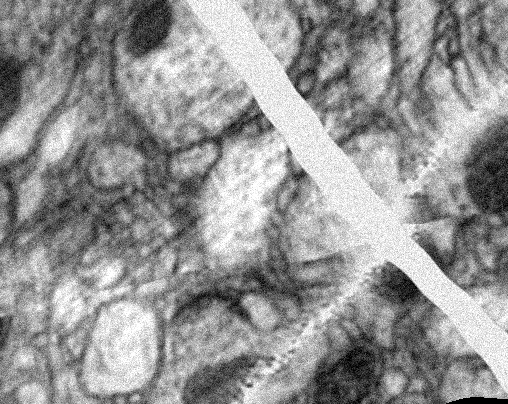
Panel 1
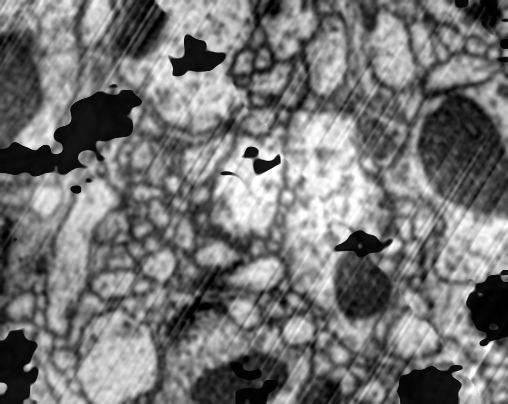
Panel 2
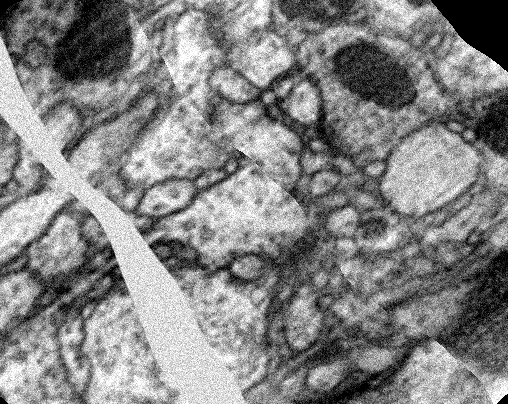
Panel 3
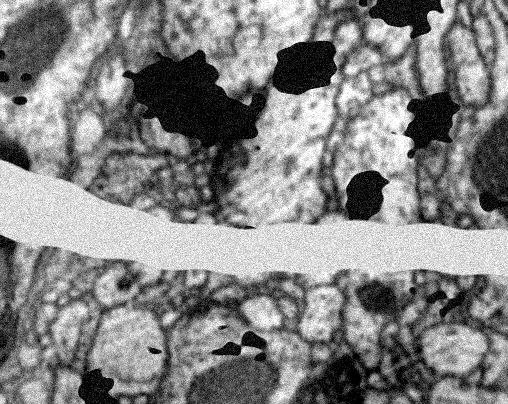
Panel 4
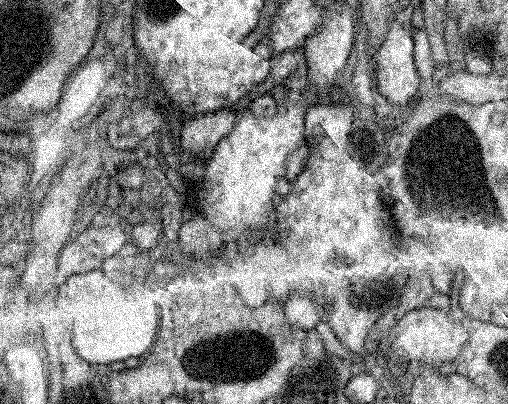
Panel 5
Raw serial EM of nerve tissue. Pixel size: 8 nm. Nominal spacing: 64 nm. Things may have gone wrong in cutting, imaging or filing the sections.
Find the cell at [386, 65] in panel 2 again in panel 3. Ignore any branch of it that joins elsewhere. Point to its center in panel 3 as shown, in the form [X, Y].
[56, 127]

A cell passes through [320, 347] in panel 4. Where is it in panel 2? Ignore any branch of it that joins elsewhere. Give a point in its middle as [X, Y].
[321, 365]

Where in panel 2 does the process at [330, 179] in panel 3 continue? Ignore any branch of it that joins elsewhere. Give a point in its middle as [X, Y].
[184, 239]

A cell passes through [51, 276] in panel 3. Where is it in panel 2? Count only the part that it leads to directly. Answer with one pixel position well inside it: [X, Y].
[326, 55]

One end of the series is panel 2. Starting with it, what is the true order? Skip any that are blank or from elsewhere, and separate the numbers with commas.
2, 5, 1, 4, 3

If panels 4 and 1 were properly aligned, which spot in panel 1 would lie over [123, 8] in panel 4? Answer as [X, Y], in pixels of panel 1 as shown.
[72, 71]

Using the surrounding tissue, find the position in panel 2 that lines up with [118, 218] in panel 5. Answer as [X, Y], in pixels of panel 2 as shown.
[131, 254]

